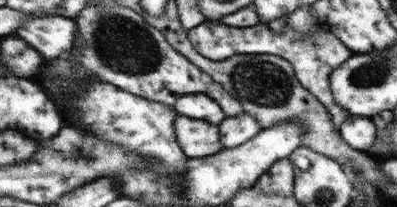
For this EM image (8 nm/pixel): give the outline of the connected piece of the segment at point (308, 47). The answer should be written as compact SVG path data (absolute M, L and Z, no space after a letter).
M206 20L205 23L190 29L188 35L192 43L195 43L194 47L199 47L198 51L201 55L207 55L209 59L215 61L225 61L241 54L271 54L285 58L293 64L303 87L326 105L339 131L345 120L351 116L351 113L335 101L331 91L330 75L355 54L334 33L322 30L316 33L314 40L310 40L297 33L292 27L285 26L282 32L276 33L263 23L253 27L229 27L221 21Z

